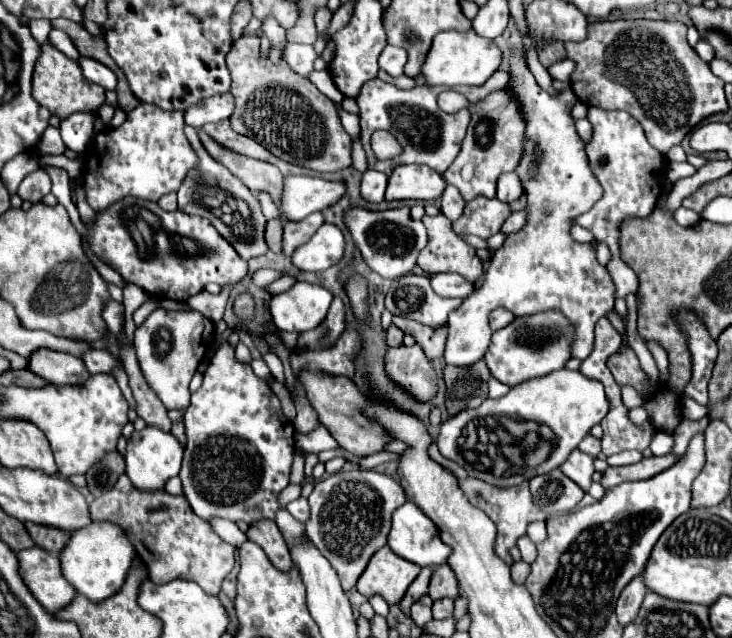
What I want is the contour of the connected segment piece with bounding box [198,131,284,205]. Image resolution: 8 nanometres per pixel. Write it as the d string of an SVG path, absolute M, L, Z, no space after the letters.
M202 131L198 135L200 135L204 149L208 149L212 159L216 159L224 167L228 167L230 173L236 173L236 177L240 177L240 181L244 181L244 185L248 185L248 189L268 191L272 195L274 203L278 205L280 193L282 193L282 179L284 179L278 167L264 163L264 161L258 161L258 159L250 159L250 157L232 153L232 151L224 149L222 145L218 145L214 139L210 139Z

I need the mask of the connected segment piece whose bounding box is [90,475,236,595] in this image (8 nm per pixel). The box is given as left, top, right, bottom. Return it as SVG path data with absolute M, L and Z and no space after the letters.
M122 475L108 493L90 503L90 513L94 521L110 521L126 531L140 561L148 569L148 577L158 585L172 579L190 579L208 595L218 595L224 577L234 567L236 547L222 541L204 519L196 517L186 497L174 497L166 491L142 493Z

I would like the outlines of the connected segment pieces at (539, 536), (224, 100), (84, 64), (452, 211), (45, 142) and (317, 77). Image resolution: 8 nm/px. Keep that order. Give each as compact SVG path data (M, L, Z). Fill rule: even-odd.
M534 521L532 525L528 525L528 537L534 543L544 541L546 539L546 525L544 525L544 521Z
M220 93L216 97L208 97L204 101L198 101L190 109L186 109L184 121L186 121L186 125L192 125L198 129L206 123L228 119L232 115L232 109L234 109L232 93Z
M80 57L78 59L80 67L82 67L82 73L88 81L104 87L104 89L110 89L110 91L116 91L116 85L118 85L118 77L114 75L112 69L108 69L106 65L98 63L96 59L90 59L90 57Z
M452 185L446 187L444 195L442 195L442 205L440 205L440 211L450 219L450 221L456 221L456 217L460 217L460 213L464 211L464 199L460 195L460 191Z
M48 125L48 129L44 131L42 139L36 145L36 151L40 155L64 155L66 149L68 147L60 139L60 129L58 127L52 127L52 125Z
M312 71L308 75L308 81L312 81L328 99L332 99L332 101L342 101L344 99L344 95L332 83L332 77L328 75L328 71Z

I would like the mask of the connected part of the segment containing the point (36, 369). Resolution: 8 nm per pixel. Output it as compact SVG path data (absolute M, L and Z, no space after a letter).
M36 349L28 359L28 369L48 383L64 385L64 383L84 383L90 373L84 367L84 361L62 351L54 349Z

